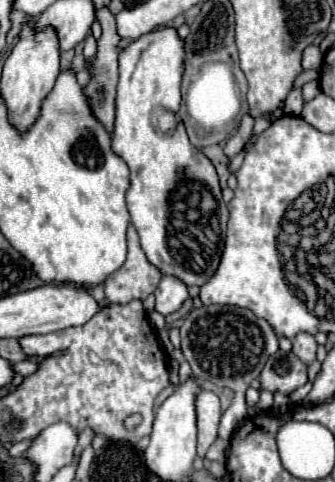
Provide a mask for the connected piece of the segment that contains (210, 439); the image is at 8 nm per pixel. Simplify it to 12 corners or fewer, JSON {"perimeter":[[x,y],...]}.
{"perimeter":[[198,395],[198,455],[218,439],[220,399]]}

